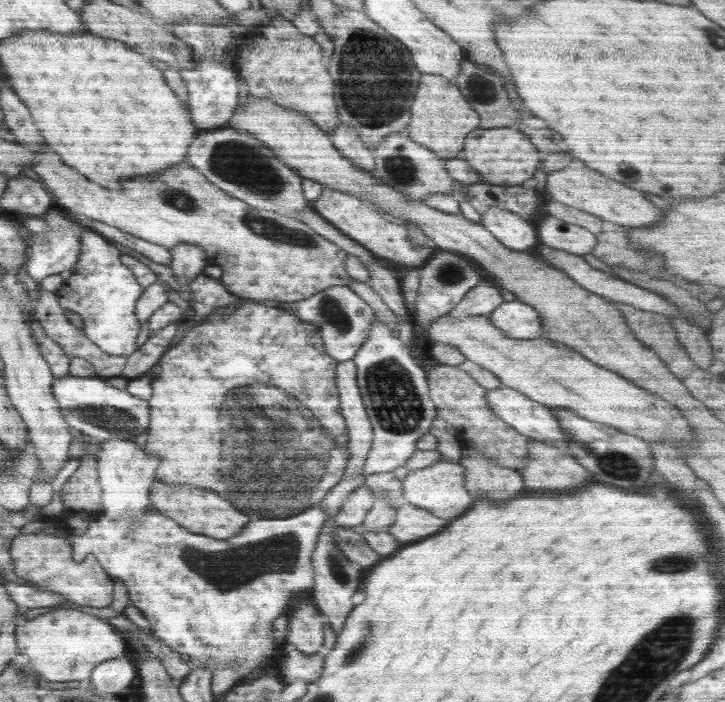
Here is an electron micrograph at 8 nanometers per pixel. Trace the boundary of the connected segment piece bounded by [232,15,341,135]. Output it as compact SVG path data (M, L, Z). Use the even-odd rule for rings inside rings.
M281 15L273 17L266 26L252 27L242 38L244 43L232 53L233 71L248 82L250 94L270 98L278 106L305 114L316 128L331 135L341 120L332 96L334 84L324 68L326 62L322 62L321 46Z

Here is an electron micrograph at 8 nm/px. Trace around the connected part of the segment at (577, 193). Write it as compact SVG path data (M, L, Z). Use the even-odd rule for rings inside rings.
M572 164L562 170L555 170L552 174L547 174L546 184L547 198L598 215L601 219L613 222L618 228L642 228L662 218L662 212L652 202L648 202L640 192L630 190L624 184L614 182L586 165Z

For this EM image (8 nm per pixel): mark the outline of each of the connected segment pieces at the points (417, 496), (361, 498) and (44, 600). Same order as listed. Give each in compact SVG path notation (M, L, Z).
M440 460L432 466L409 472L401 482L404 503L429 510L440 518L456 518L472 506L471 494L466 490L465 469L458 462Z
M368 485L357 486L344 500L339 513L334 518L334 524L338 527L356 528L362 524L374 501L373 492Z
M6 582L4 587L8 591L8 596L21 609L54 607L63 604L67 600L61 594L38 588L38 586L22 586L22 584L14 584L14 582Z

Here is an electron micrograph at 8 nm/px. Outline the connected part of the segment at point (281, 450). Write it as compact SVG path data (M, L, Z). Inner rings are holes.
M244 300L243 305L240 305L233 313L223 317L217 315L213 310L204 317L202 322L192 326L176 346L170 347L162 355L162 358L158 361L160 373L151 379L153 393L148 400L150 407L149 433L144 448L147 453L156 455L159 458L159 465L155 472L156 480L162 481L164 485L192 485L214 491L216 494L220 494L220 498L227 499L236 510L244 510L244 514L247 514L250 520L291 517L300 514L300 511L306 510L317 502L321 502L326 493L341 481L346 470L346 463L350 458L349 434L345 418L341 413L339 390L336 384L336 369L339 362L326 354L325 347L322 344L321 332L317 326L301 321L300 318L295 317L286 309L270 308L270 306L259 304L258 301L248 302L248 300ZM282 390L294 394L306 406L302 406L296 398L292 398L288 394L282 400ZM262 398L266 398L266 402L270 406L264 406L260 402Z

